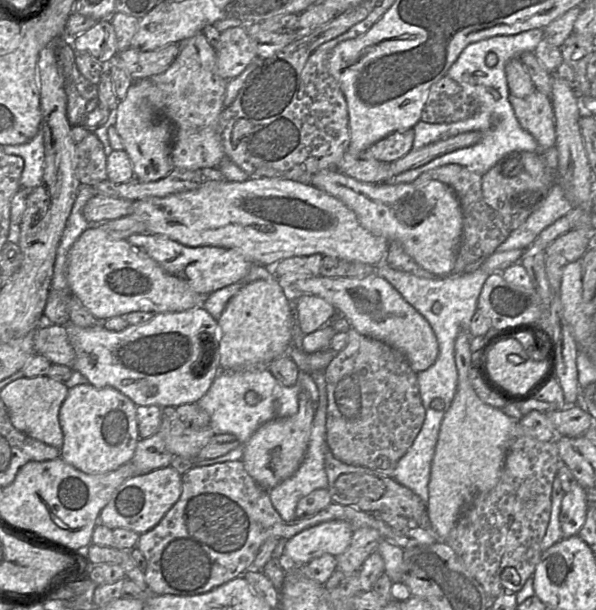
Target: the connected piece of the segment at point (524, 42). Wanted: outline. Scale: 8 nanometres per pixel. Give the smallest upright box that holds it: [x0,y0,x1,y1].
[388,28,558,183]

